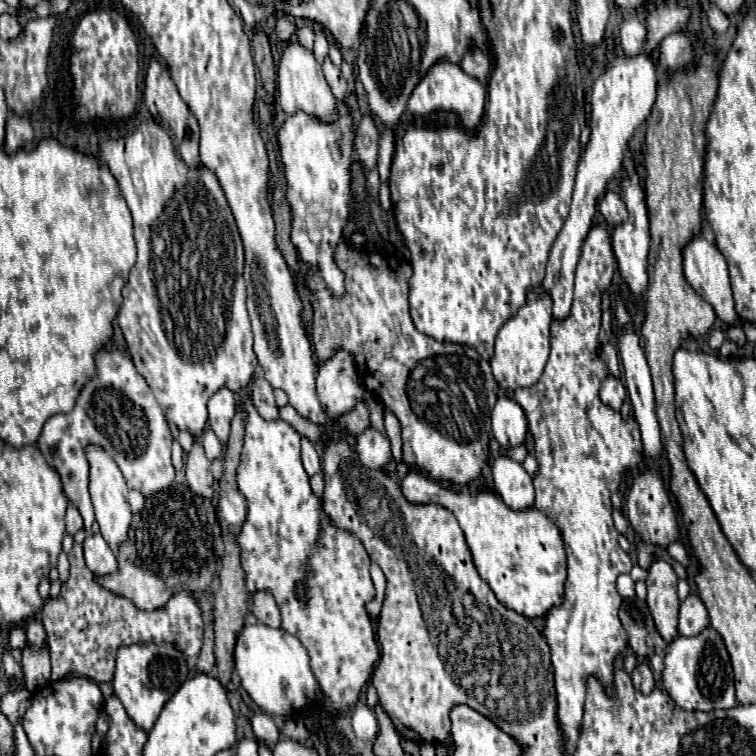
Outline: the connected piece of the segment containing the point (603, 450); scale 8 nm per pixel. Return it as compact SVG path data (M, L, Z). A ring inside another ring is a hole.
M593 227L583 243L583 253L575 271L575 299L571 315L565 321L551 323L551 355L545 365L541 379L533 387L515 389L513 401L519 403L525 411L529 431L535 439L535 457L539 463L539 475L535 483L535 505L539 511L547 513L563 533L567 549L567 581L565 581L565 601L559 607L553 607L545 615L545 639L551 647L551 659L555 669L555 687L557 687L557 717L565 735L565 751L575 749L579 737L579 725L583 717L585 703L585 681L589 675L599 677L601 683L609 685L613 679L613 659L625 649L627 635L617 617L621 607L621 595L615 589L615 581L621 573L629 573L633 563L629 555L617 543L617 529L611 519L611 491L621 483L621 473L629 467L635 467L643 457L643 443L639 425L633 419L627 421L617 415L613 409L601 403L599 385L607 377L607 367L603 359L597 357L597 335L601 327L601 295L611 285L615 273L615 257L609 243L609 233L603 227Z

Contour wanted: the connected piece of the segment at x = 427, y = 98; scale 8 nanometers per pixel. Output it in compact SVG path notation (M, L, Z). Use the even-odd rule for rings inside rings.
M439 61L435 63L429 73L421 79L421 83L415 87L411 99L409 99L409 111L415 115L429 115L433 111L453 111L461 117L461 121L467 125L465 119L471 119L473 125L477 125L483 117L483 107L485 107L485 87L475 79L469 77L467 73L461 71L459 65Z

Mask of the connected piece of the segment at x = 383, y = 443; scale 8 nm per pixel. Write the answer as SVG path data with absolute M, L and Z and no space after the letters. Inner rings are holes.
M367 427L357 437L357 453L361 463L369 469L381 469L393 459L389 437L385 433L379 433L373 427Z

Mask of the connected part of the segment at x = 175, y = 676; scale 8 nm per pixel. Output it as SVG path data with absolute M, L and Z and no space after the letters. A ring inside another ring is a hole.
M135 643L135 645L121 645L117 649L115 663L117 665L113 675L113 691L117 699L123 703L133 723L149 733L163 705L189 679L185 655L173 643Z

